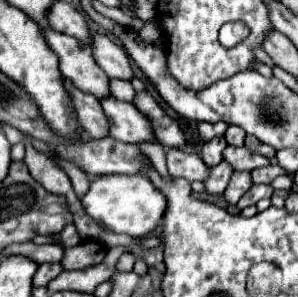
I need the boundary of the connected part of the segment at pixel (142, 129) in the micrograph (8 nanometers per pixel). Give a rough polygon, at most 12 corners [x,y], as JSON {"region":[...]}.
{"region":[[102,103],[110,135],[122,143],[158,143],[136,105]]}

